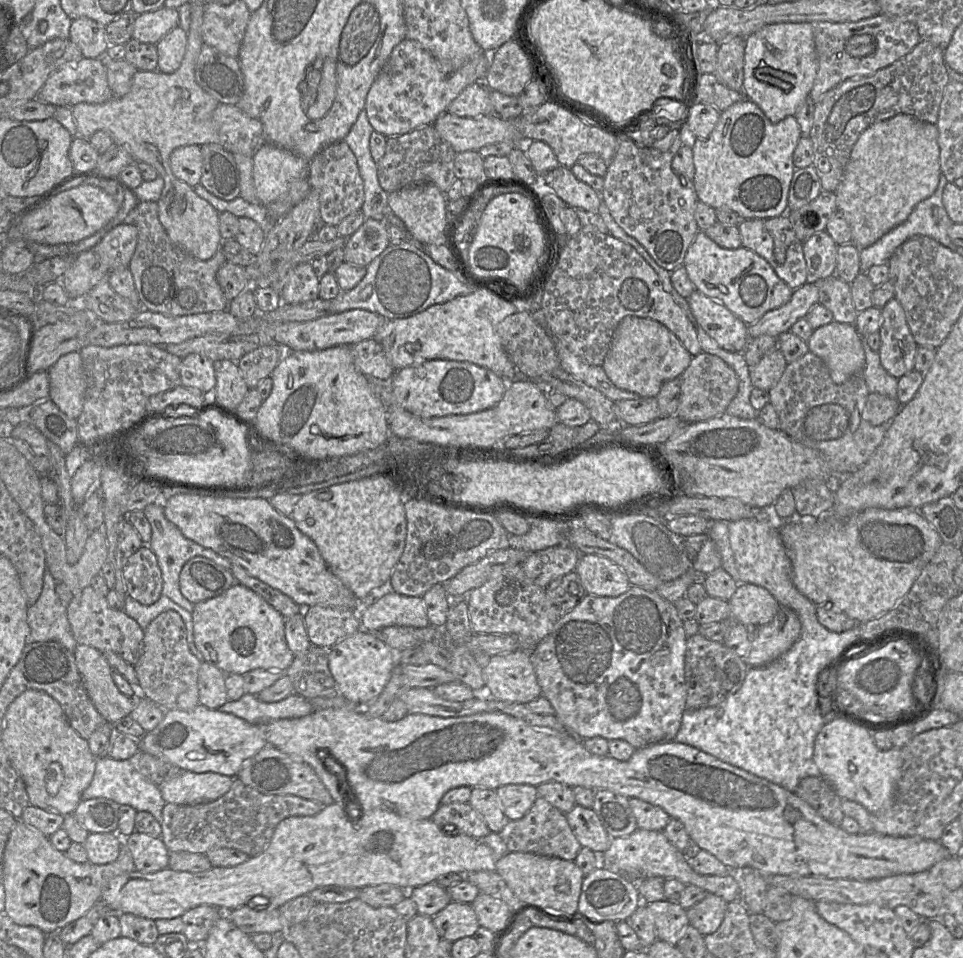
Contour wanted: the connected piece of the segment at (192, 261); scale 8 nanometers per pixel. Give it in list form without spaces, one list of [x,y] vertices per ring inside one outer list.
[[[139,202],[123,223],[133,224],[138,230],[136,250],[128,269],[144,309],[173,317],[227,310],[229,301],[216,279],[217,271],[226,263],[221,249],[209,260],[201,261],[174,245],[159,221],[156,202]]]

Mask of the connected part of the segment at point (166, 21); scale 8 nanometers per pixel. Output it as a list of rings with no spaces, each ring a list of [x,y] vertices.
[[[161,7],[136,15],[132,38],[149,44],[157,44],[167,33],[179,26],[178,9]]]

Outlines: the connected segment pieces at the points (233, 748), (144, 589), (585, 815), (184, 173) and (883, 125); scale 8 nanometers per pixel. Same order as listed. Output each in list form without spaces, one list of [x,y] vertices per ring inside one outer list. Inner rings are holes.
[[[199,704],[191,710],[170,710],[163,720],[138,740],[138,750],[171,764],[183,771],[214,772],[236,777],[244,760],[268,745],[260,727],[233,714]]]
[[[149,546],[141,547],[124,559],[124,579],[128,596],[144,606],[154,604],[162,595],[162,573]]]
[[[575,805],[566,815],[568,824],[582,847],[596,854],[604,853],[611,838],[592,808]]]
[[[199,145],[176,148],[170,155],[170,168],[176,178],[191,187],[200,184],[202,154]]]
[[[898,114],[870,125],[853,146],[835,191],[837,209],[851,229],[852,243],[864,249],[904,222],[918,203],[935,192],[940,175],[936,124]]]

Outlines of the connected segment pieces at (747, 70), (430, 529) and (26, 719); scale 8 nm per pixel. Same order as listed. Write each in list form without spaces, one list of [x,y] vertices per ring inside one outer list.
[[[810,22],[769,24],[746,38],[743,94],[755,103],[774,124],[787,116],[794,116],[810,95],[818,69],[813,27],[814,24]]]
[[[405,497],[407,535],[404,551],[396,564],[388,588],[405,596],[422,596],[434,585],[447,582],[466,566],[491,552],[509,548],[509,534],[491,514],[444,505],[425,497]]]
[[[24,691],[6,711],[2,742],[11,765],[25,783],[30,805],[62,816],[73,814],[82,801],[83,791],[93,779],[96,757],[91,753],[88,741],[71,727],[61,705],[44,691]]]

